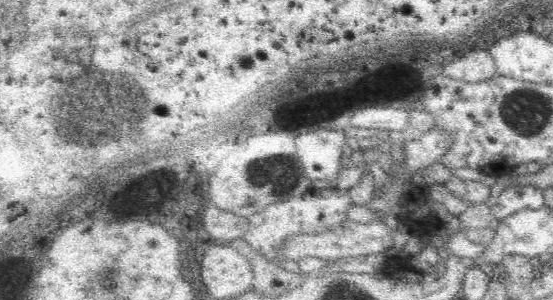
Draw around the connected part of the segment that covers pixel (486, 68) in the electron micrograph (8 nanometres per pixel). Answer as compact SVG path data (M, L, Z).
M488 48L468 52L466 56L448 64L444 68L444 72L441 73L454 80L468 83L482 82L482 80L492 78L494 74L497 74L494 59Z

